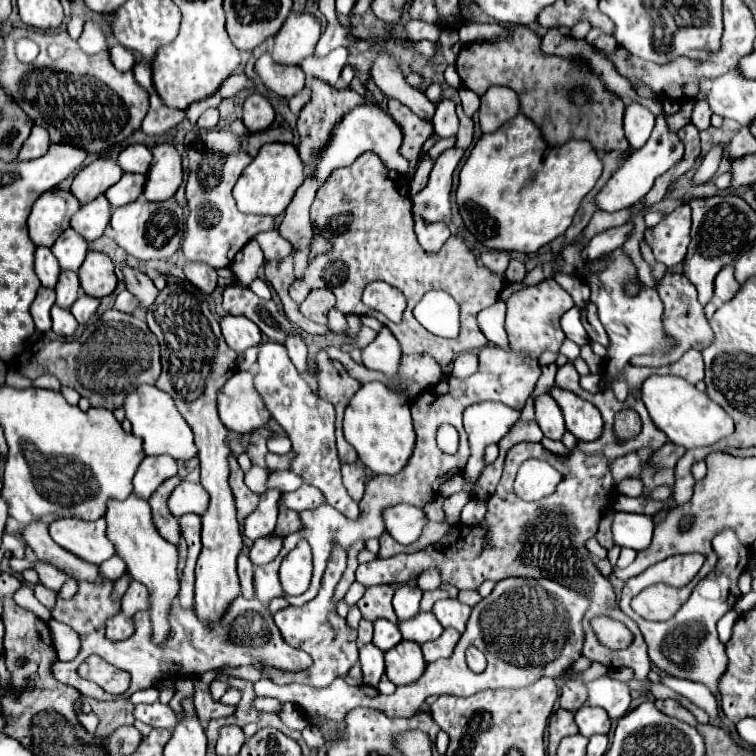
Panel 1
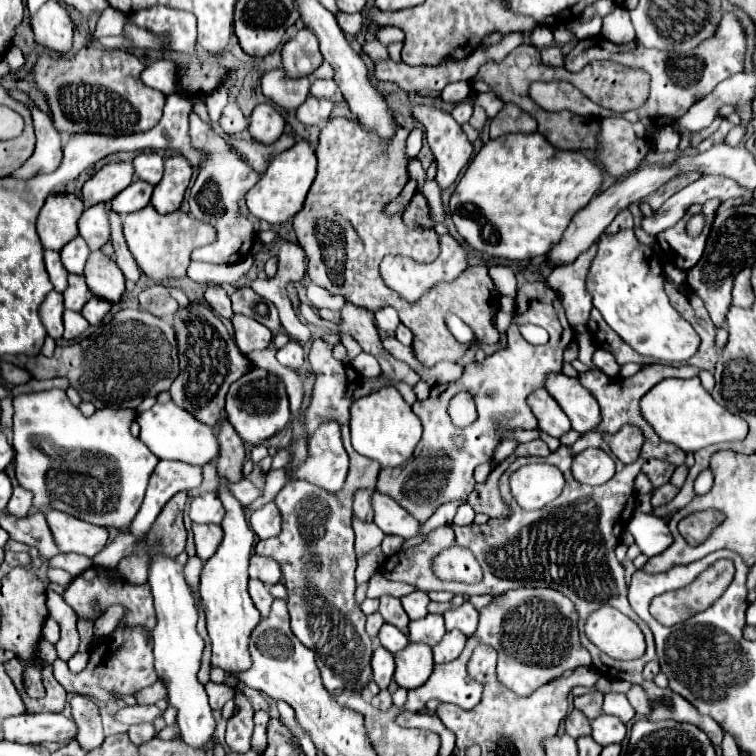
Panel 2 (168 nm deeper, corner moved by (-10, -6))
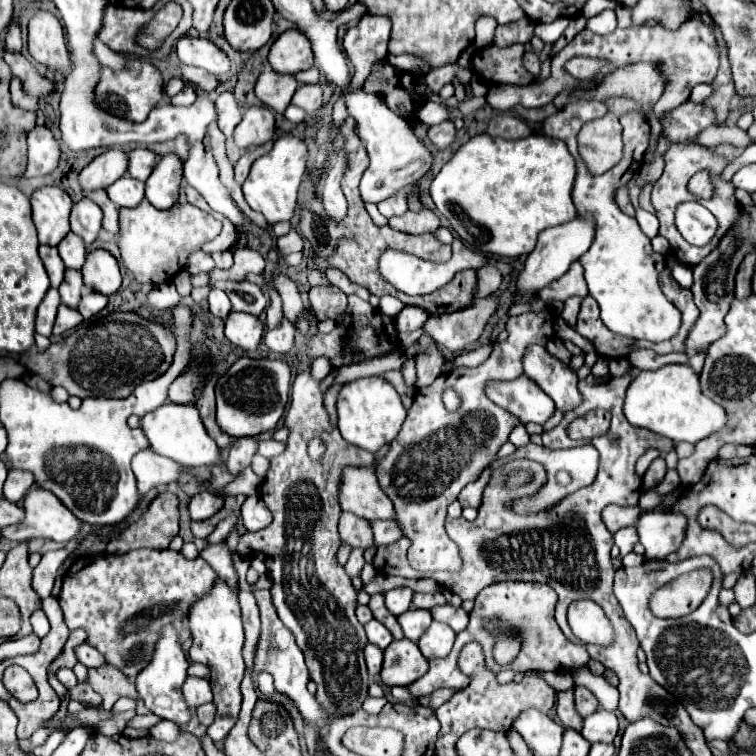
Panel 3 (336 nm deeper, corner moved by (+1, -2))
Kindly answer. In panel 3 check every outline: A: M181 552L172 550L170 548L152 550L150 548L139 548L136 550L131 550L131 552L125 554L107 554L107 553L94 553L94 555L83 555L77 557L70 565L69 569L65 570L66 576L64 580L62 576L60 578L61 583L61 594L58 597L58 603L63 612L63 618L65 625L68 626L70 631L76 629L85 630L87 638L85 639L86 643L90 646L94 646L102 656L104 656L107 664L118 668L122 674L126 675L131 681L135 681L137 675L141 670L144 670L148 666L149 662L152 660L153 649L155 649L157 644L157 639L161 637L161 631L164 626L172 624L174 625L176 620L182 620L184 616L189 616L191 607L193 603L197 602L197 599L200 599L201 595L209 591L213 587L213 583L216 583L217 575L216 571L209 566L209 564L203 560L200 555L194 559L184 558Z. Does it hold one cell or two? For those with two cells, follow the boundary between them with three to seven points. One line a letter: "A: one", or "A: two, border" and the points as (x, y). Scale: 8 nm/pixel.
A: one

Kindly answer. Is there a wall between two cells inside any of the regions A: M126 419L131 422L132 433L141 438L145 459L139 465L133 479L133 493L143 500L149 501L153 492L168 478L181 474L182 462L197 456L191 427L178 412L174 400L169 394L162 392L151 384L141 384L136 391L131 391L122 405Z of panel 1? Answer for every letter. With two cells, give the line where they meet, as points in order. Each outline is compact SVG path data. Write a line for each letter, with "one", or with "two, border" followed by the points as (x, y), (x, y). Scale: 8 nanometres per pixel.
A: two, border (146, 455), (168, 454), (181, 462)

